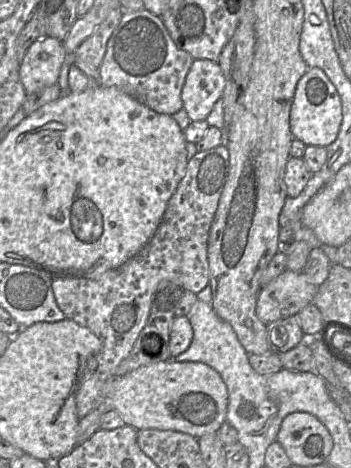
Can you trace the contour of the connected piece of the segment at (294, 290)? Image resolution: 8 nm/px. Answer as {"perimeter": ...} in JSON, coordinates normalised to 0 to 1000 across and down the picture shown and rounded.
{"perimeter":[[[815,577],[749,611],[729,643],[729,673],[755,692],[843,673],[892,645],[906,611],[872,598],[860,583]]]}

